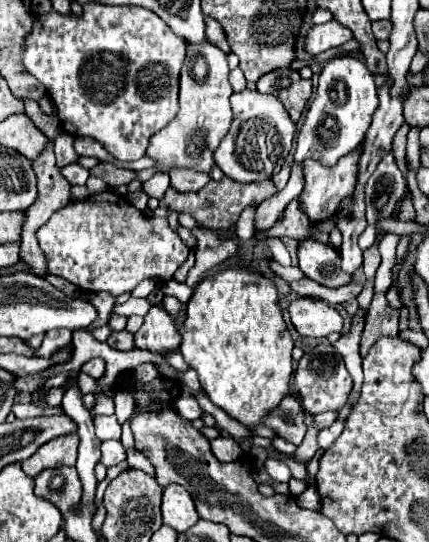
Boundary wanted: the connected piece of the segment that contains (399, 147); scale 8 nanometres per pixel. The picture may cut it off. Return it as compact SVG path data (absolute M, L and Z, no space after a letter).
M406 121L402 124L400 129L396 132L393 140L393 152L395 155L395 160L397 161L397 165L399 169L404 174L405 179L407 180L407 169L405 165L406 161L406 144L407 144L407 134L410 130L409 125Z

